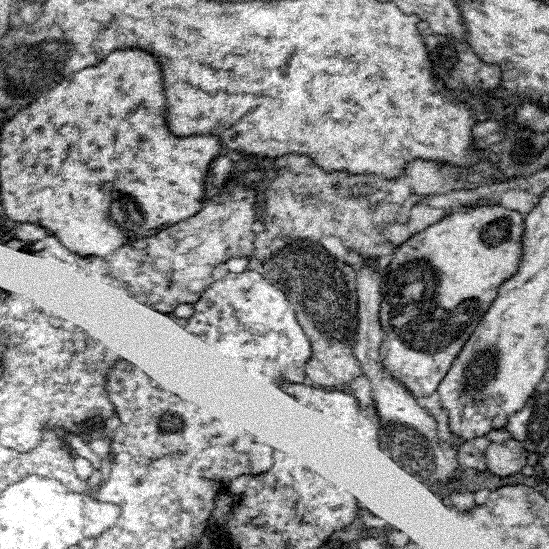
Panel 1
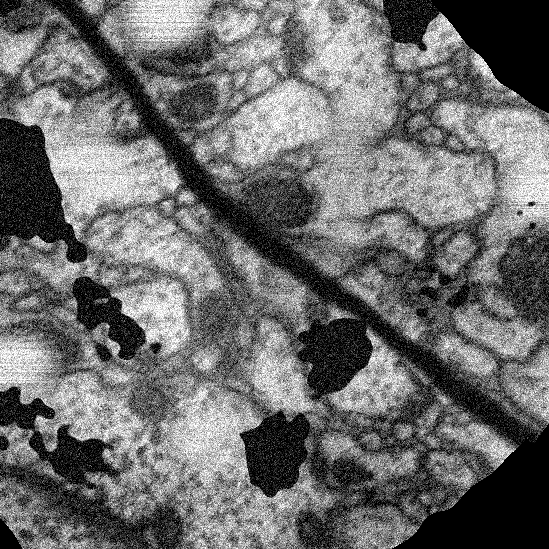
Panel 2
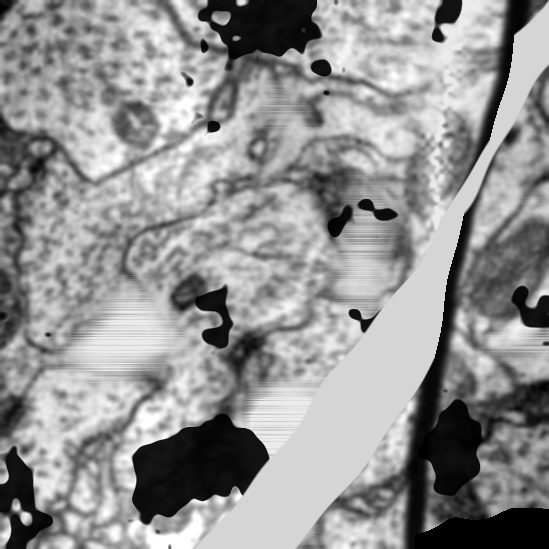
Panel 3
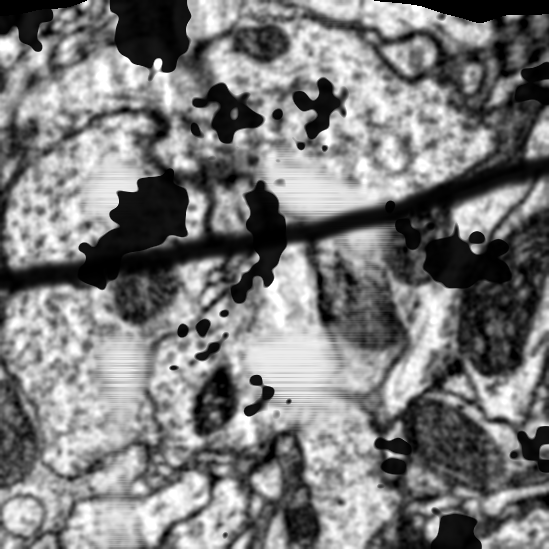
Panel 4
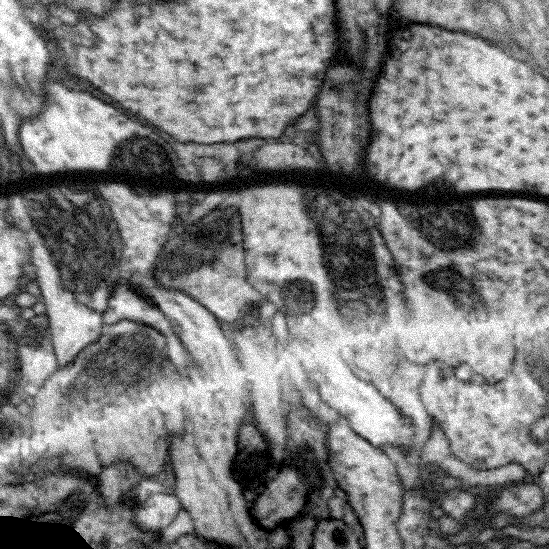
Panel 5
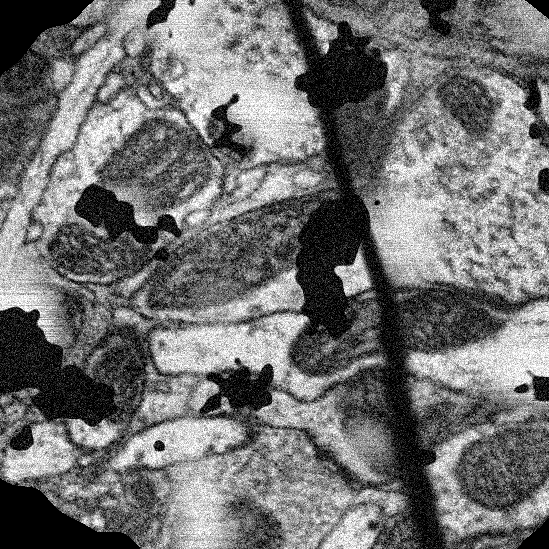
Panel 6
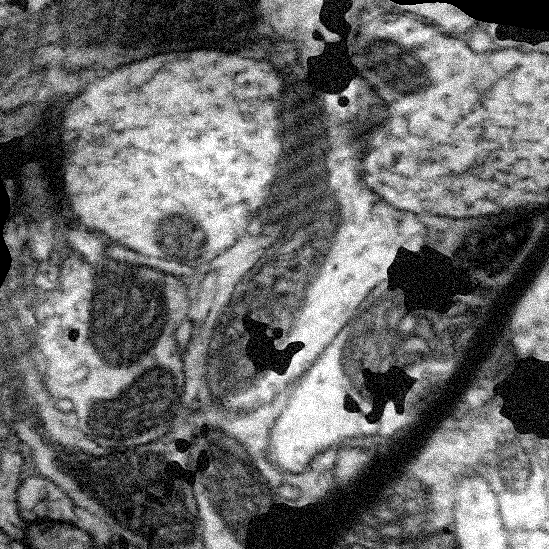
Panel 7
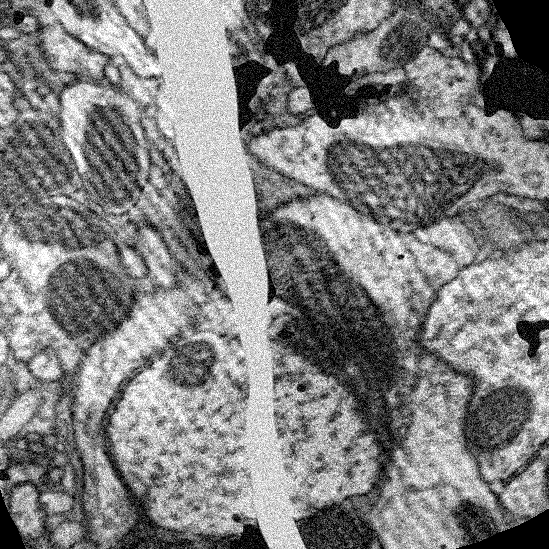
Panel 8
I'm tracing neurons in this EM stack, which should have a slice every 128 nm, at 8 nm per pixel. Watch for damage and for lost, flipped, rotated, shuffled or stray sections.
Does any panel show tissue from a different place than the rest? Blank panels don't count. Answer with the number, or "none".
2

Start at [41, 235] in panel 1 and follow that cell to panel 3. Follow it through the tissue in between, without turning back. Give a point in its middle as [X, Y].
[39, 150]

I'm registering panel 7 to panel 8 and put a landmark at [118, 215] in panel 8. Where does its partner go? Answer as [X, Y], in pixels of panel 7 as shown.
[189, 404]

